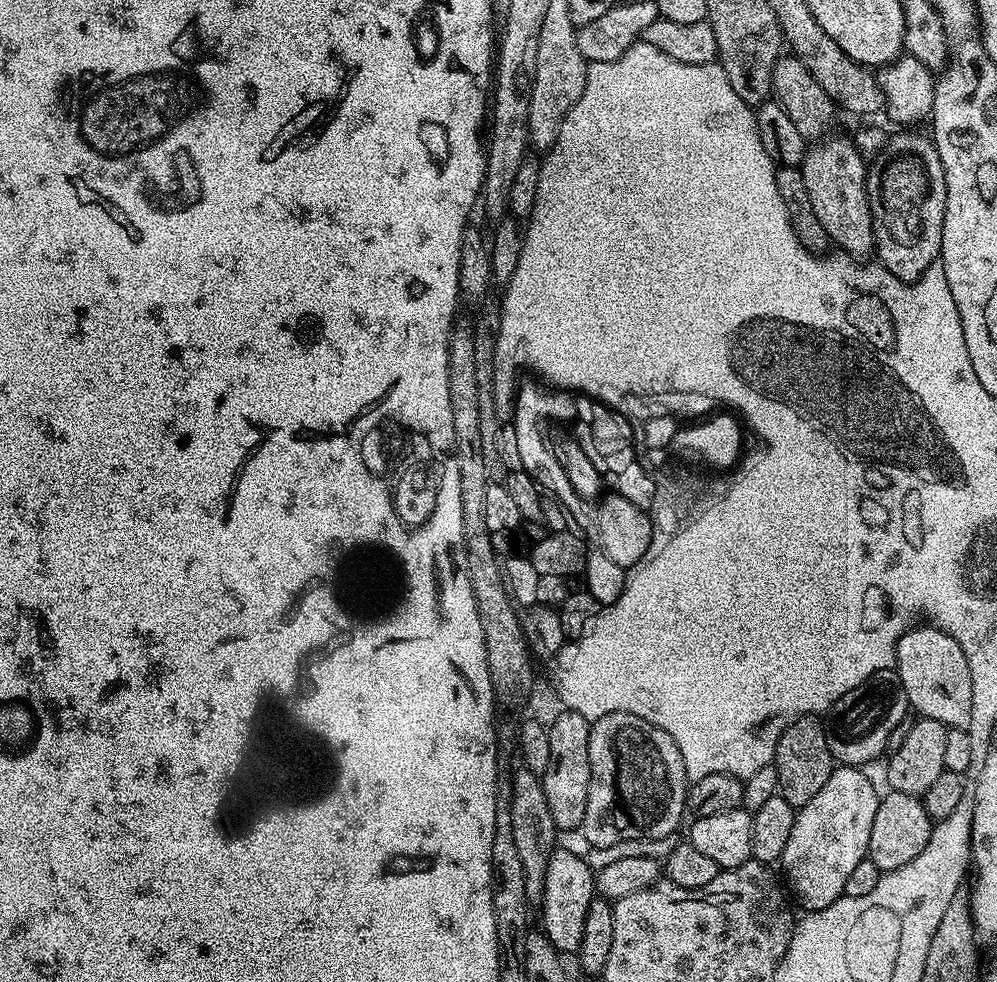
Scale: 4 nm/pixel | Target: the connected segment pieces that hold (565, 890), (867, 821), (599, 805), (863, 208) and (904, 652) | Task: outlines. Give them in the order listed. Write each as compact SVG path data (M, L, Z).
M557 847L548 860L545 888L540 908L542 931L561 954L579 953L582 946L582 926L586 926L586 910L597 895L594 870L583 855L568 848Z
M856 766L833 767L826 786L796 809L794 827L778 864L784 867L783 879L786 884L788 879L787 887L790 892L792 887L805 913L822 910L845 895L852 882L850 874L868 855L870 830L874 830L874 814L878 814L881 797L876 796L876 788L864 772Z
M615 712L614 714L602 714L602 718L591 721L590 724L590 790L586 798L586 818L582 835L585 845L597 848L598 846L614 846L614 842L626 842L626 838L662 838L673 835L680 824L680 819L686 816L686 797L689 786L688 775L684 769L684 759L670 734L666 730L655 728L646 718L638 718L638 714L626 714Z
M829 134L815 141L805 151L804 163L799 165L799 170L804 175L814 214L818 214L818 222L822 222L822 230L826 230L829 241L833 245L837 244L840 247L837 249L845 256L871 257L876 235L868 205L866 160L860 149L849 137L847 140L844 136Z
M924 622L919 626L913 626L908 631L900 635L900 640L896 643L896 663L895 671L900 673L900 681L906 690L906 698L913 713L919 714L926 720L937 720L942 722L947 729L961 728L971 729L972 727L972 699L974 690L970 682L970 662L966 654L962 654L962 646L946 634L933 626Z

